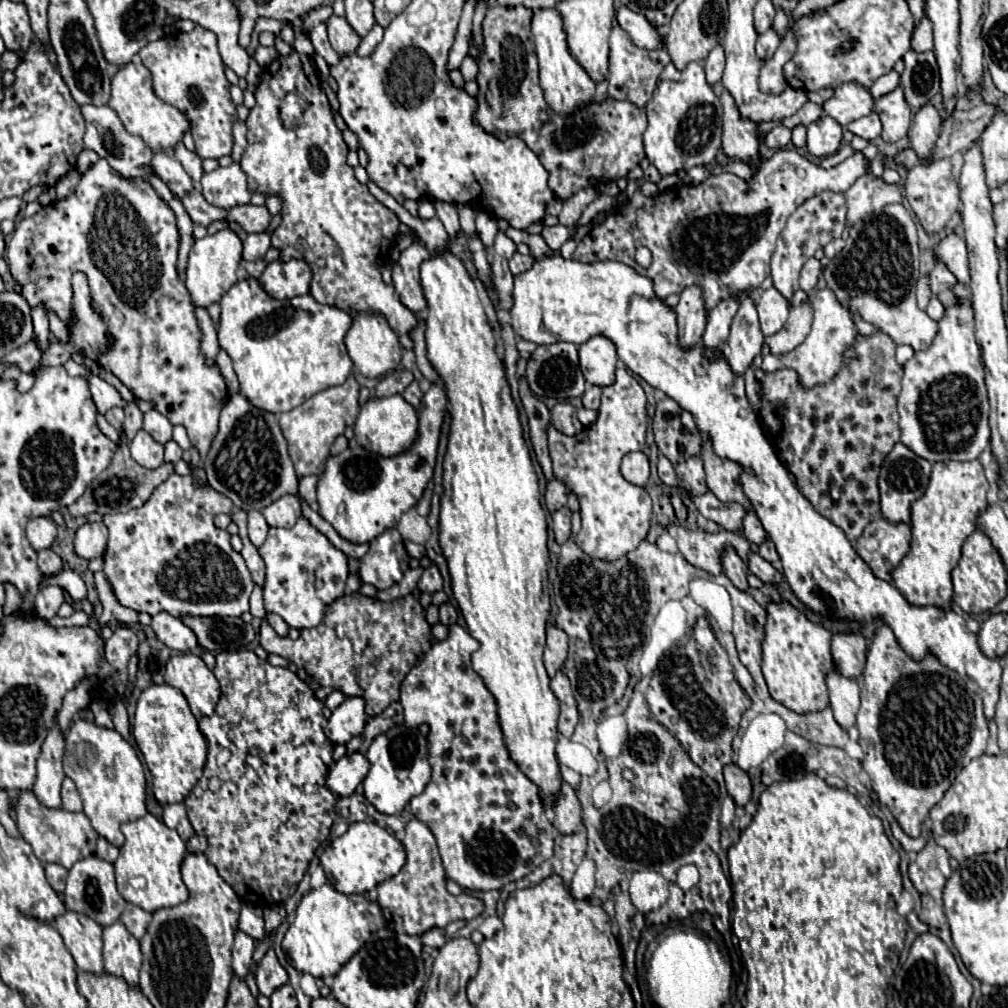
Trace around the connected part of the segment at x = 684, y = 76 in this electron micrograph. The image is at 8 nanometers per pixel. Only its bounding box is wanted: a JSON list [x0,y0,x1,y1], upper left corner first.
[644,62,722,176]

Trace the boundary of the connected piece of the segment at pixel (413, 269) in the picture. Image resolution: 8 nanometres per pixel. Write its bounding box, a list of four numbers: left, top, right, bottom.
[392,242,430,312]

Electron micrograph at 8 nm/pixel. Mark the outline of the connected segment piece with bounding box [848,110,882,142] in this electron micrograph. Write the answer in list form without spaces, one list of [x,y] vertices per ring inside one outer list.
[[[872,110],[868,116],[850,122],[850,124],[848,124],[848,130],[854,132],[856,136],[860,136],[860,138],[866,138],[866,140],[870,142],[870,140],[874,140],[876,136],[880,136],[882,124],[880,124],[880,118],[876,116],[876,112]]]

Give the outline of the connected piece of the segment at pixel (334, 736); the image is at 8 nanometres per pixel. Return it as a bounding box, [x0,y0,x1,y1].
[328,698,366,744]

